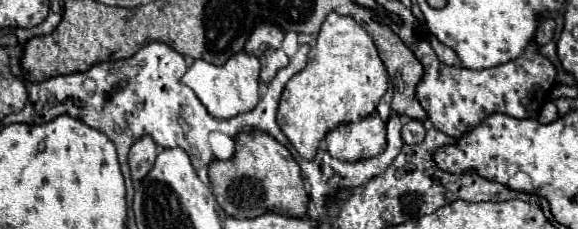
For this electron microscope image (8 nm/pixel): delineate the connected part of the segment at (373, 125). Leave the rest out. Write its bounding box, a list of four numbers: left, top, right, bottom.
[326,114,386,160]

